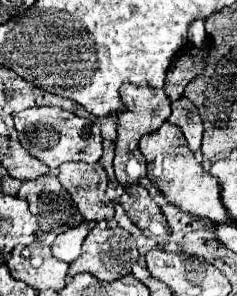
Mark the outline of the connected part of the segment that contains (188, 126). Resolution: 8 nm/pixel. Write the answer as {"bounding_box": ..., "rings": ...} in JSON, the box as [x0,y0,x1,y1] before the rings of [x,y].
{"bounding_box":[167,97,203,151],"rings":[[[181,97],[171,105],[171,109],[173,109],[173,113],[167,121],[181,127],[183,135],[187,137],[189,149],[197,151],[201,147],[201,137],[203,137],[203,125],[201,125],[201,117],[197,113],[197,107],[189,99]]]}

